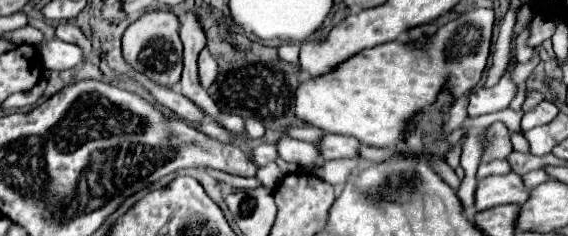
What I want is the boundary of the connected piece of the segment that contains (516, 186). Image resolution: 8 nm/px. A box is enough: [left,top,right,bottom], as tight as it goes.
[475,172,529,210]

